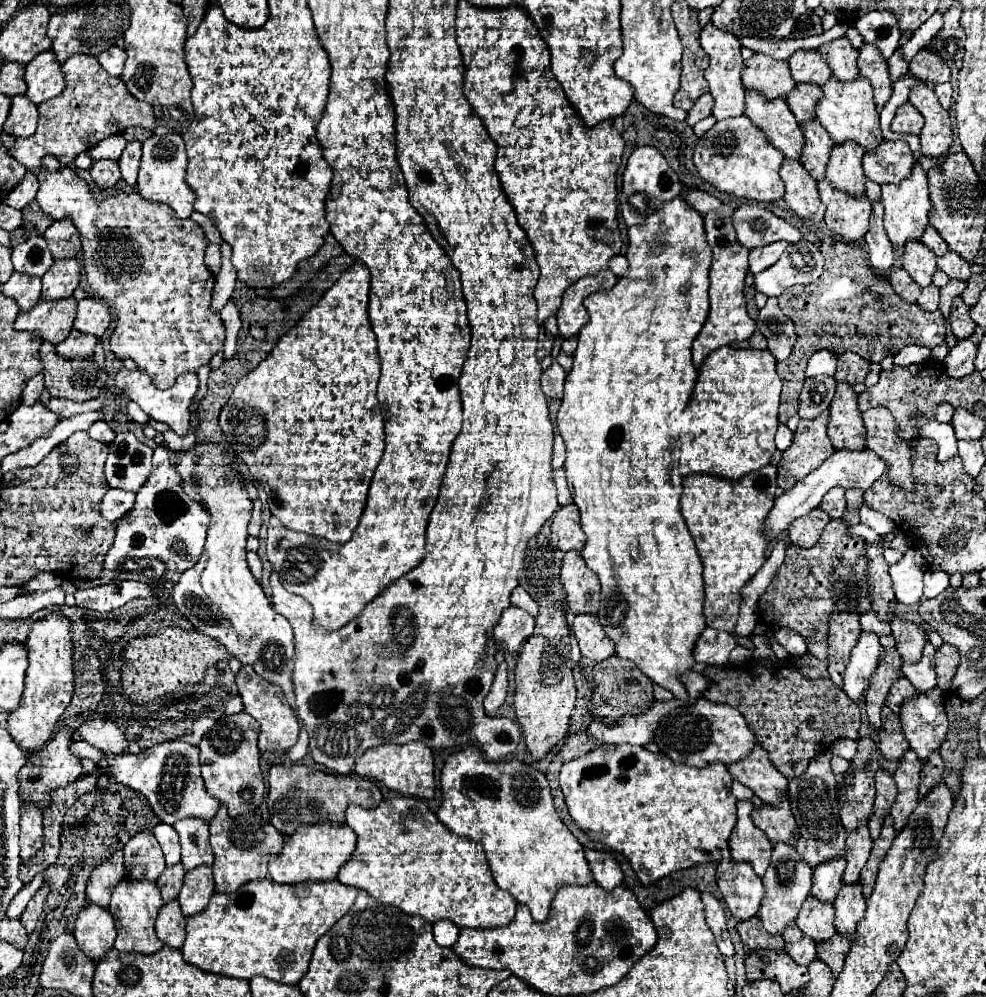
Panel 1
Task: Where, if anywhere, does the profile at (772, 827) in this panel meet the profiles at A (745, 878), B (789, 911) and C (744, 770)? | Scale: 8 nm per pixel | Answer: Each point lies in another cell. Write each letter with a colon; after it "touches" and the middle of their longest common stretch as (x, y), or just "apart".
A: apart
B: touches (785, 842)
C: touches (778, 803)

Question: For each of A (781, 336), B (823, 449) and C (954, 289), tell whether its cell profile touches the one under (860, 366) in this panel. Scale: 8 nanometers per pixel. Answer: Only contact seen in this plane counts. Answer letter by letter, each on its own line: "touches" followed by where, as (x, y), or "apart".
A: apart
B: apart
C: apart

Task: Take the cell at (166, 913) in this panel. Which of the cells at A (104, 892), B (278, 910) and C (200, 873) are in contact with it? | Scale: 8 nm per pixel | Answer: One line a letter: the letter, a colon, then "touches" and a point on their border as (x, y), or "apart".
A: apart
B: touches (185, 933)
C: touches (180, 908)

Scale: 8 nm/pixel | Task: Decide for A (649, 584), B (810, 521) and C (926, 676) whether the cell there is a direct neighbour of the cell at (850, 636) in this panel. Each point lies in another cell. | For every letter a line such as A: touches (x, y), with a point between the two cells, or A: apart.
A: apart
B: apart
C: apart

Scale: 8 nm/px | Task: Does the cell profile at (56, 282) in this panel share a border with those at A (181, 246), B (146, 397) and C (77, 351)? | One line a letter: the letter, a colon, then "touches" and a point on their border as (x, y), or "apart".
A: touches (83, 271)
B: apart
C: apart

